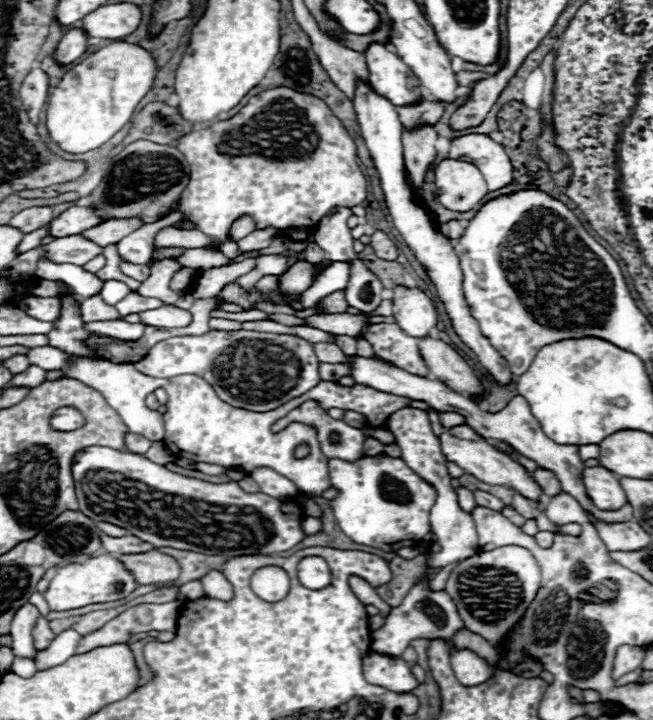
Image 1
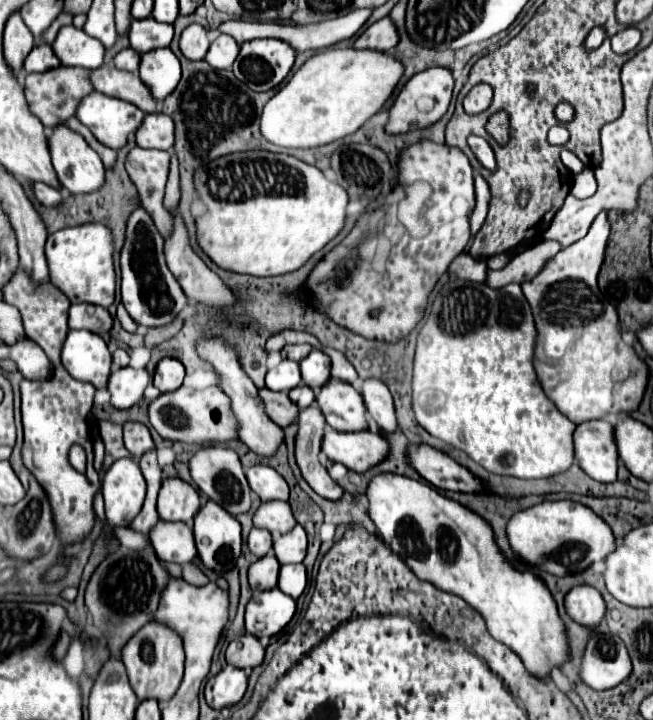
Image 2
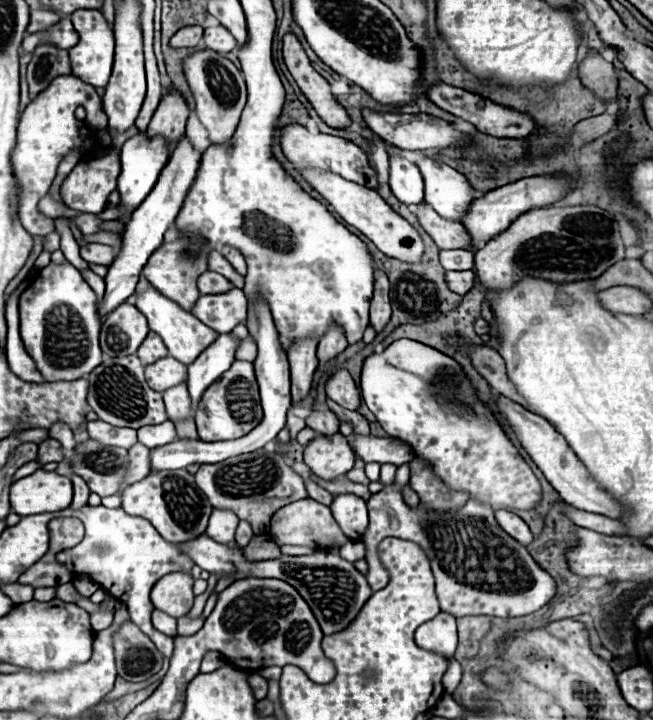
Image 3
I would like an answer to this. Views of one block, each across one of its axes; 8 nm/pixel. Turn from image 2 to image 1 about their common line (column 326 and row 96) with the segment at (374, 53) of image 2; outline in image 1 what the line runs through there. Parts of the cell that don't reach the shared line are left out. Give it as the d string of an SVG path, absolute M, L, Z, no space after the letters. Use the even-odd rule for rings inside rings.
M114 42L72 66L52 90L46 108L46 128L52 142L68 154L84 154L106 144L130 122L138 102L154 84L158 68L152 56L134 44Z

